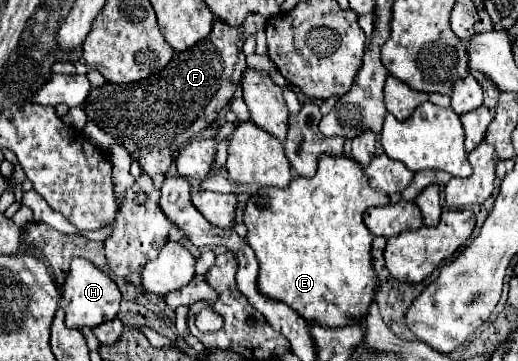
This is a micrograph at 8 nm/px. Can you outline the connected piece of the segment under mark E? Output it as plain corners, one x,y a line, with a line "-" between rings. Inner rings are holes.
344,154
320,156
318,172
312,178
298,176
286,188
260,188
258,194
250,196
244,210
244,224
248,228
246,240
254,248
260,262
260,292
274,300
286,302
302,318
314,320
320,326
342,328
364,320
368,306
374,300
378,278
370,256
370,244
374,236
364,226
362,214
366,208
386,204
388,196
380,190
370,188
364,168

